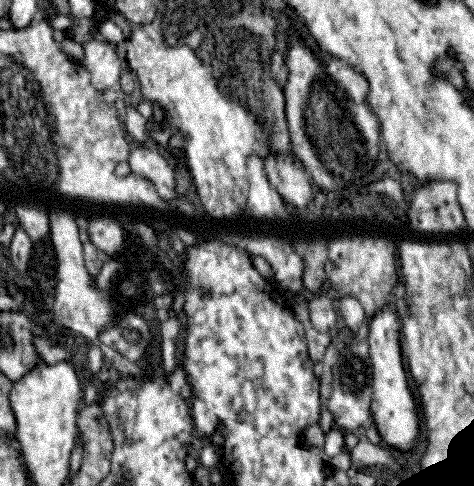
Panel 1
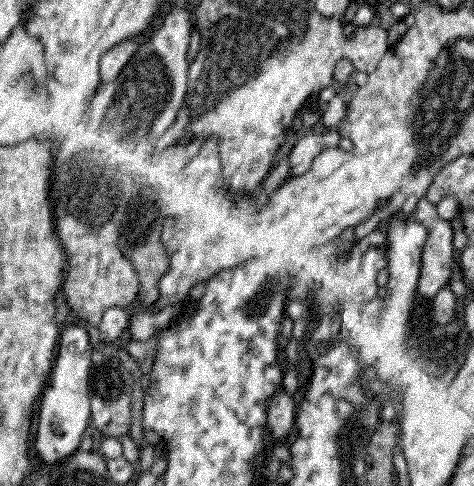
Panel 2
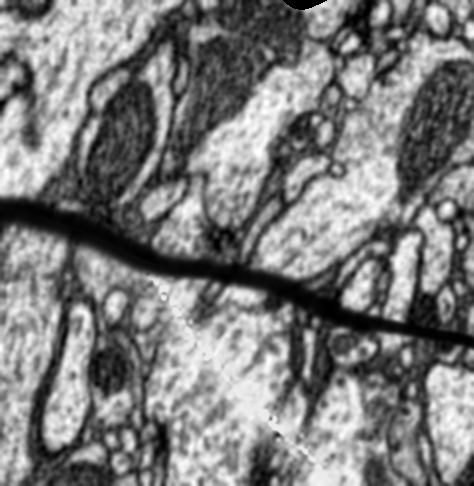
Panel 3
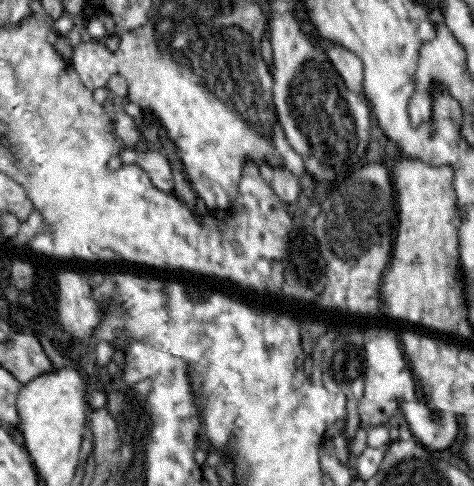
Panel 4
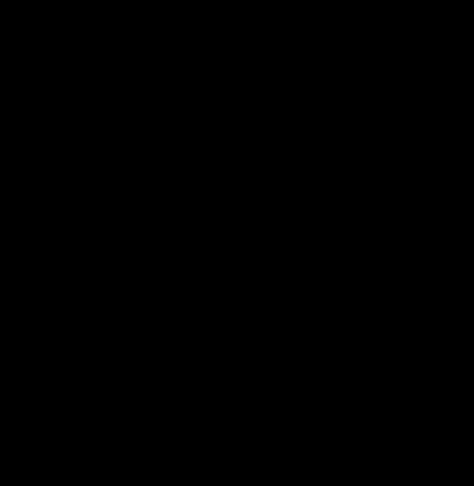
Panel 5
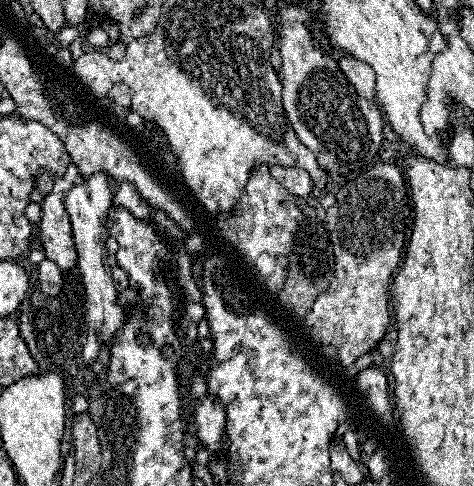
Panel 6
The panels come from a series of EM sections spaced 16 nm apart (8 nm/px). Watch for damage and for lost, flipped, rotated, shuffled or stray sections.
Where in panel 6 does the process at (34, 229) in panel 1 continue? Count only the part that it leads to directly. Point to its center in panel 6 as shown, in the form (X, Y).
(59, 245)

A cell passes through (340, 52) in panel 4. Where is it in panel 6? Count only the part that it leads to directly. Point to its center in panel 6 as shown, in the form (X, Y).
(360, 73)

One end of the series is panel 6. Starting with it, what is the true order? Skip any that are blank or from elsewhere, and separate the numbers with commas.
6, 4, 2, 3, 1

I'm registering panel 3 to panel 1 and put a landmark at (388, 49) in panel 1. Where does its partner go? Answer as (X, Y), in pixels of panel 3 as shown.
(71, 57)

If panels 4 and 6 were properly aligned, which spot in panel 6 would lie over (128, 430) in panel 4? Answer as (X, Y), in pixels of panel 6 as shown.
(110, 434)

